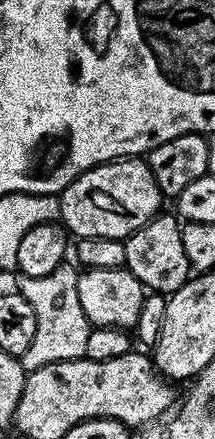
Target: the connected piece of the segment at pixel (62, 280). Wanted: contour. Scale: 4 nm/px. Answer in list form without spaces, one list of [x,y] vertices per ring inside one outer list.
[[[64,263],[52,271],[52,275],[43,277],[22,277],[17,292],[34,305],[36,311],[36,339],[32,339],[32,347],[20,358],[25,369],[39,369],[48,363],[57,361],[76,361],[86,355],[88,335],[92,328],[84,315],[84,307],[80,307],[80,291],[78,290],[77,268]]]

